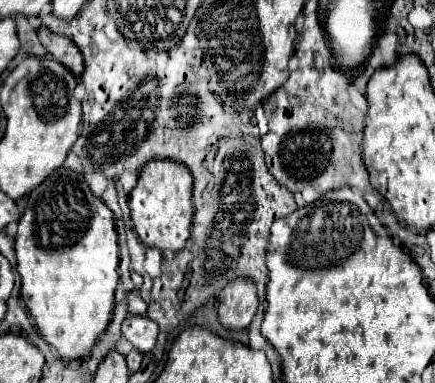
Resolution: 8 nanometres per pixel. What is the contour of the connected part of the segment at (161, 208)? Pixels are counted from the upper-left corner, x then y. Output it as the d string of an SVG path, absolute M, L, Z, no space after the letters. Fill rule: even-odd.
M153 160L143 166L137 186L129 194L129 208L133 230L137 232L139 240L145 246L157 248L161 252L183 250L191 234L191 220L195 212L191 192L193 192L193 178L183 164L171 160Z

